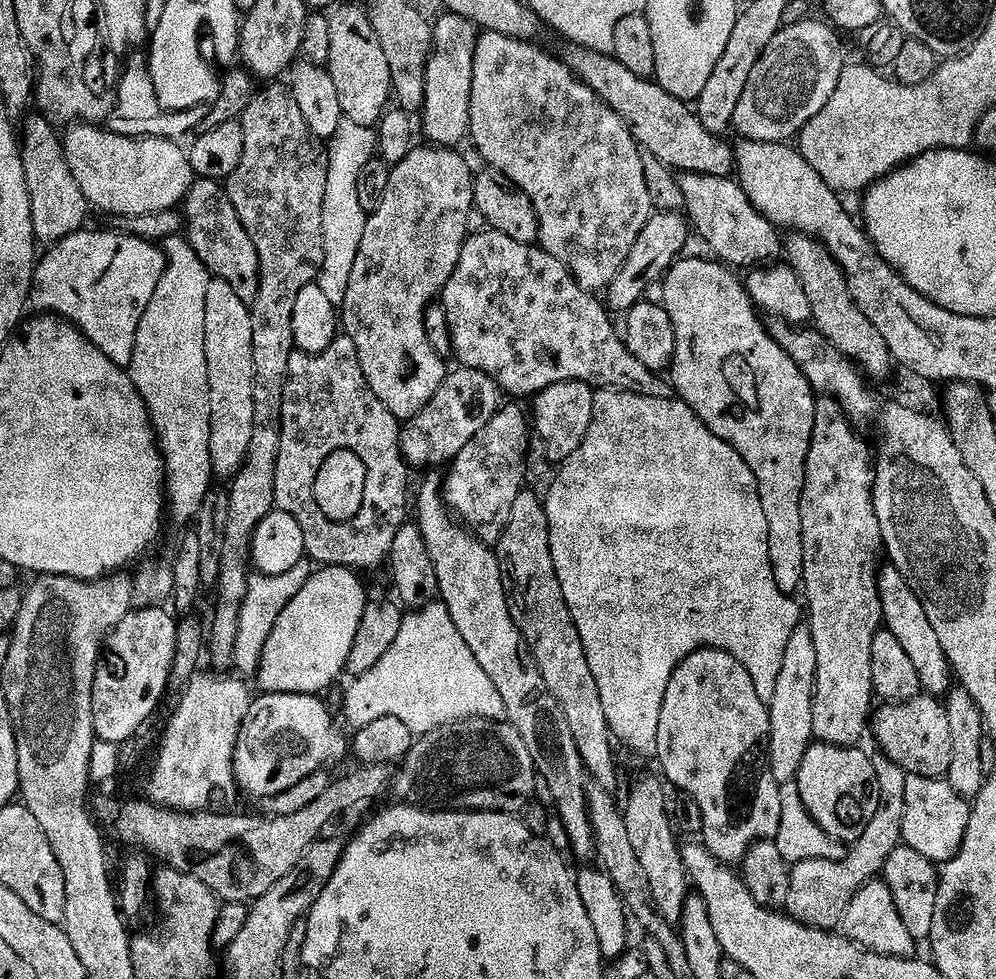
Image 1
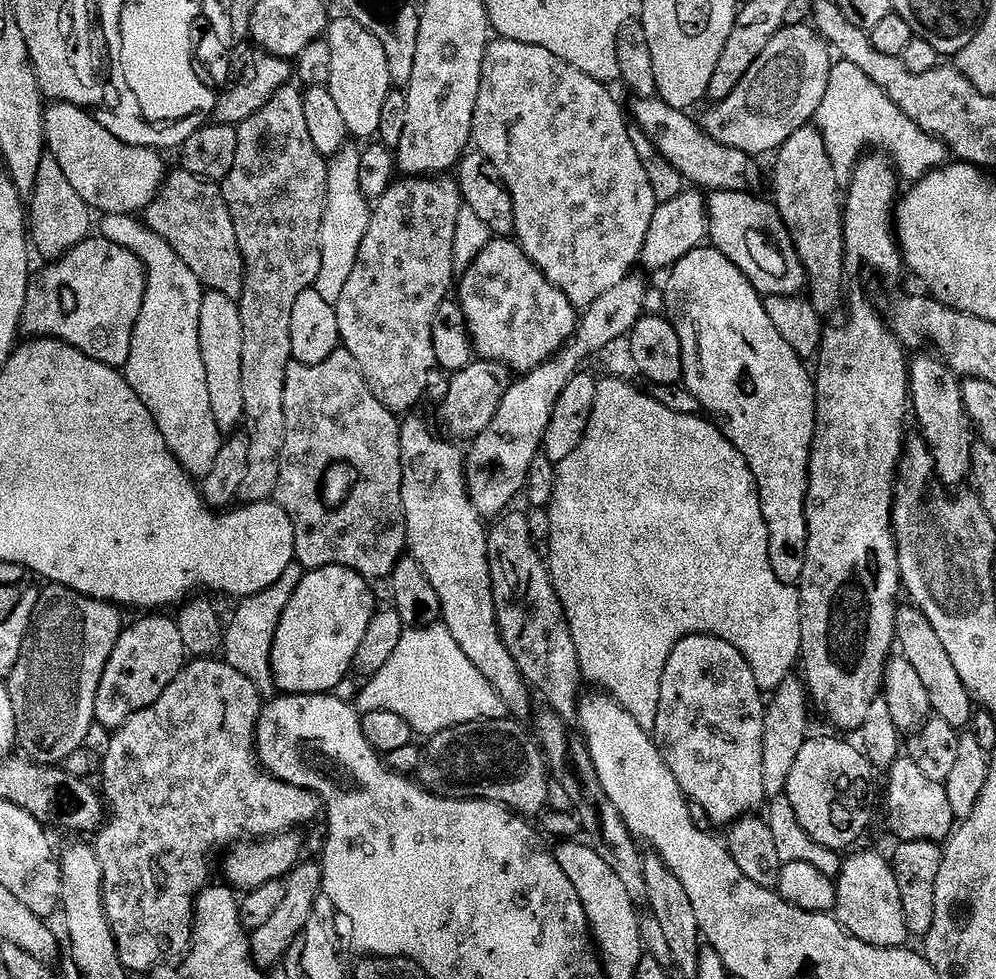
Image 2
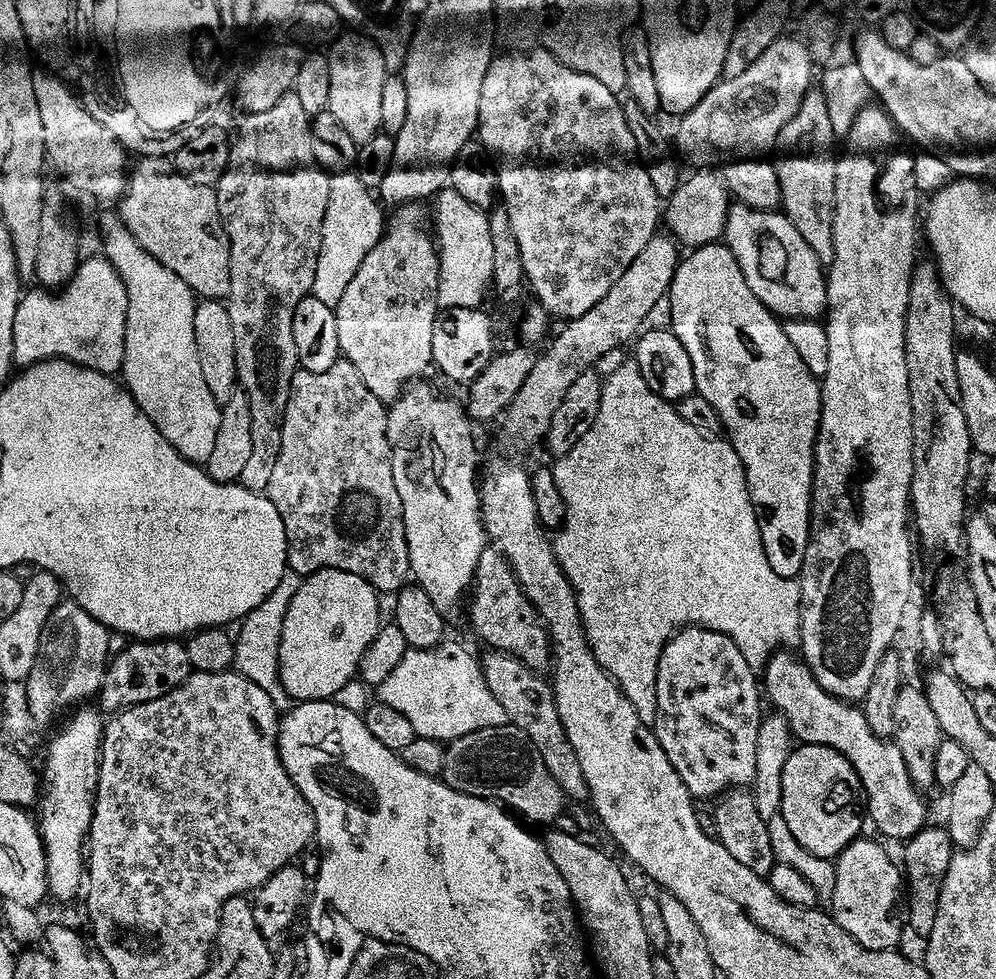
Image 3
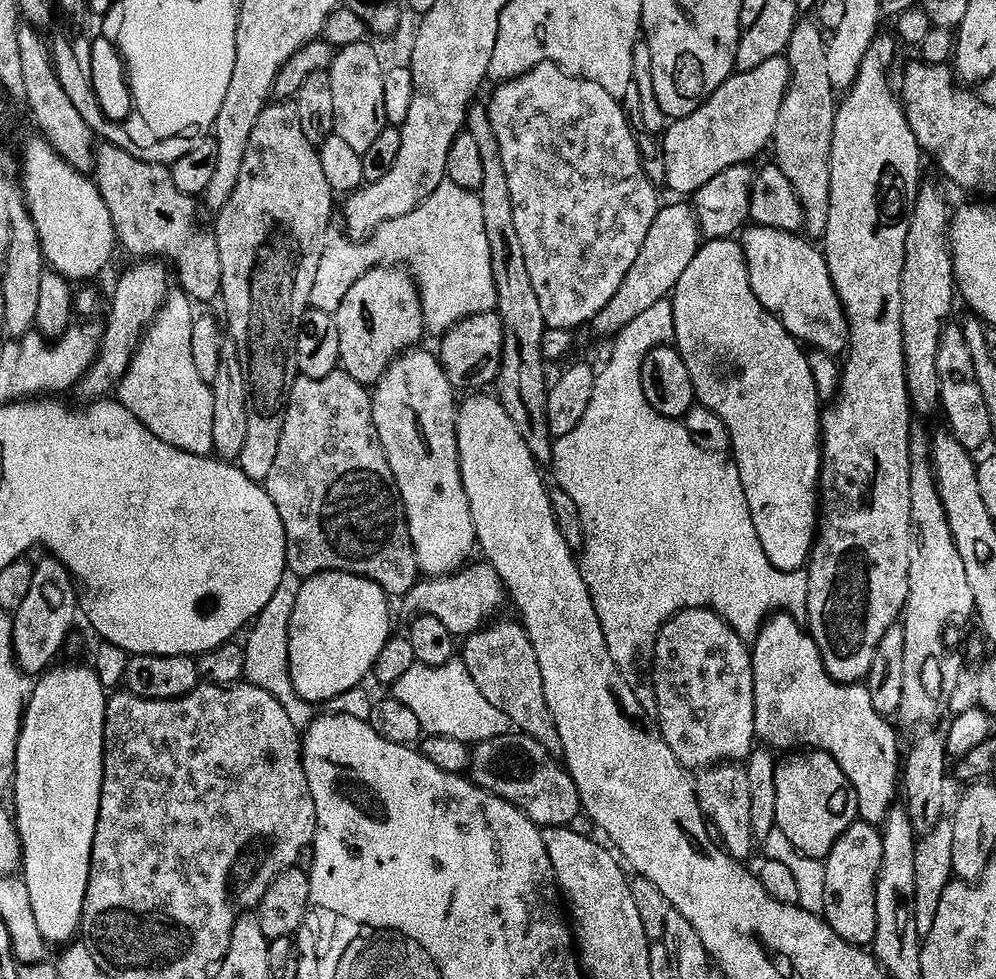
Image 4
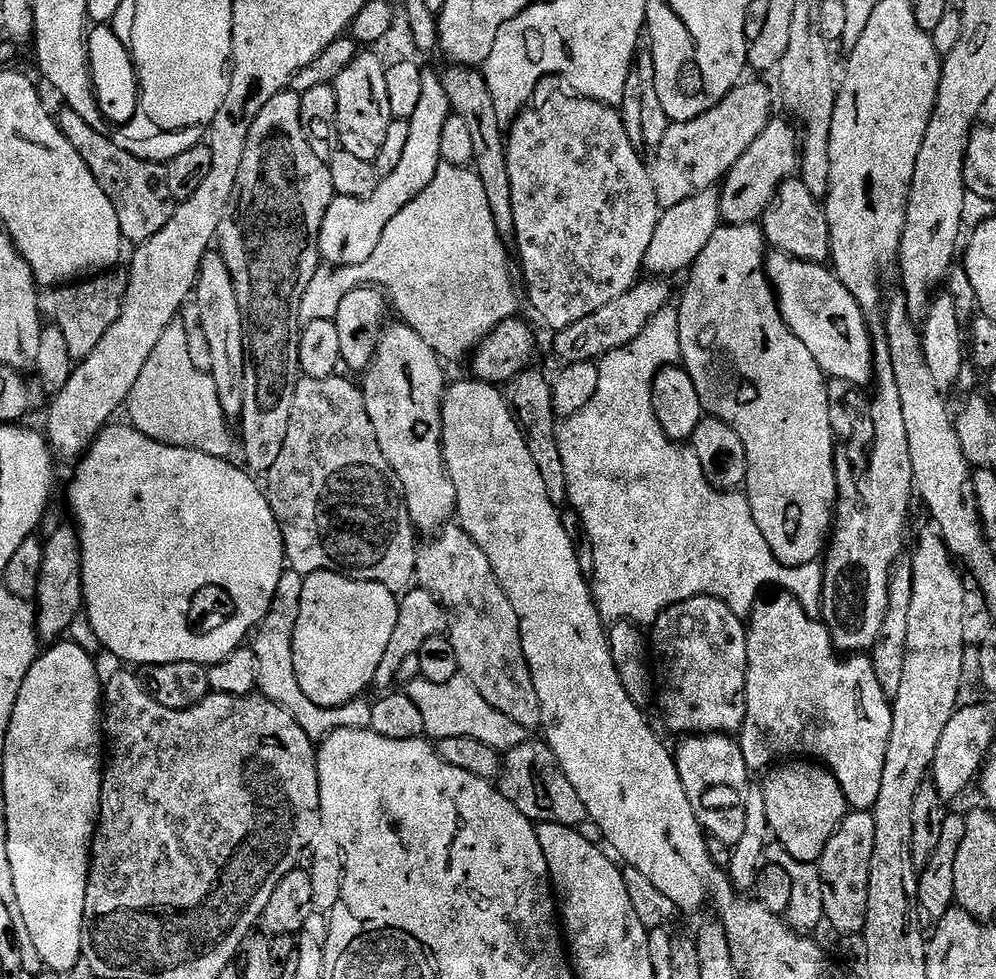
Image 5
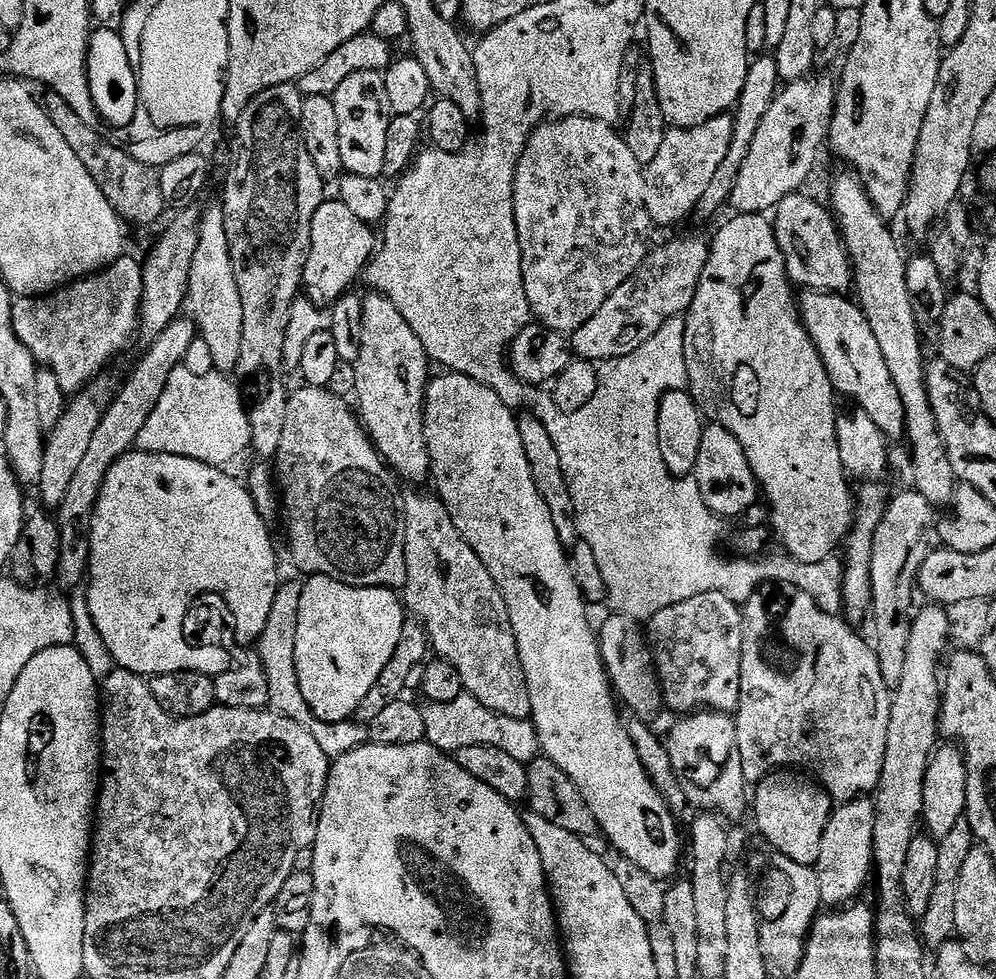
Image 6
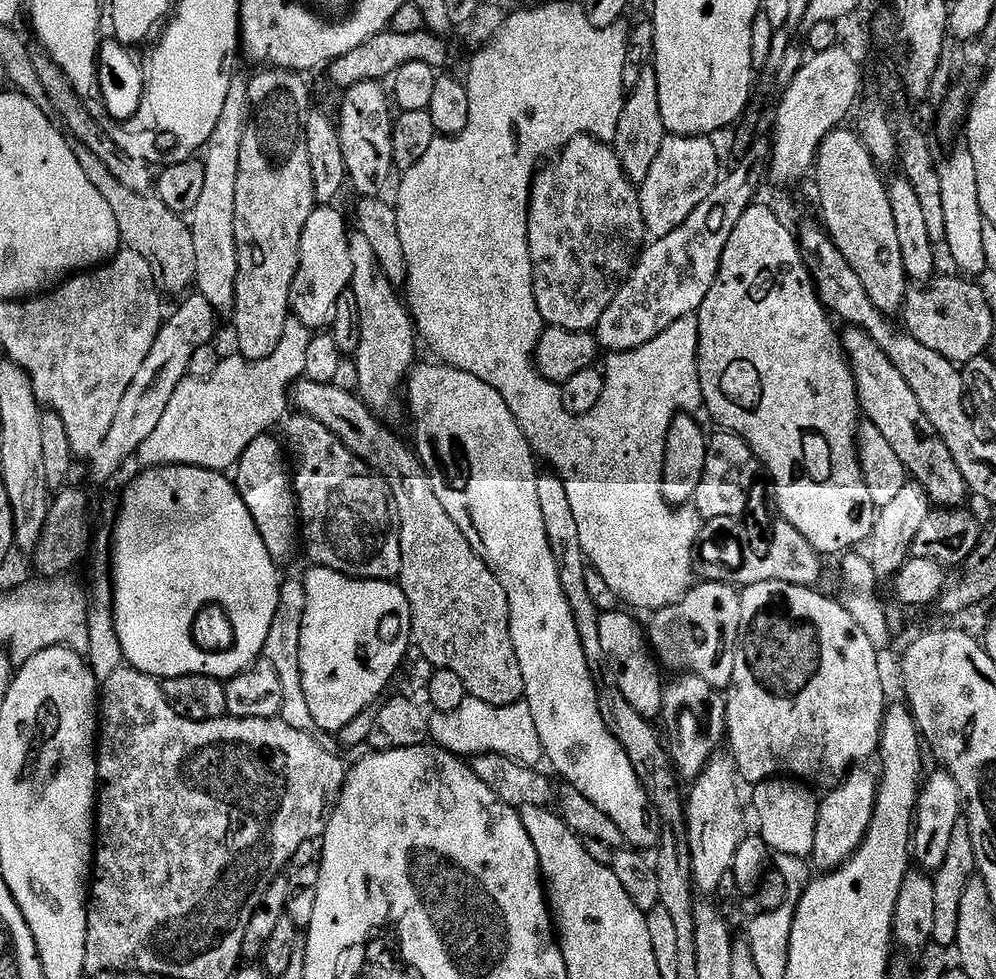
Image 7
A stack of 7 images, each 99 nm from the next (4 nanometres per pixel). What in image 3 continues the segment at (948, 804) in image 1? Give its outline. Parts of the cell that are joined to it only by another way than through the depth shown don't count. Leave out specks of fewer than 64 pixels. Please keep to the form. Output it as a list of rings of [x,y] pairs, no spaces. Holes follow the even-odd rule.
[[[785,650],[776,653],[768,661],[768,666],[762,673],[762,688],[766,693],[767,703],[769,700],[776,707],[773,709],[786,718],[793,737],[800,744],[817,744],[838,750],[838,754],[845,756],[850,762],[850,766],[854,766],[854,770],[864,787],[866,812],[870,817],[871,827],[873,824],[881,832],[879,835],[885,841],[901,840],[901,842],[907,842],[911,840],[929,823],[928,804],[920,797],[923,796],[921,789],[914,786],[914,782],[910,778],[910,770],[906,770],[902,750],[898,750],[898,746],[891,739],[874,734],[874,730],[870,730],[864,717],[863,707],[847,700],[839,700],[838,697],[831,696],[826,690],[822,690],[818,678],[814,678],[814,674],[808,669],[803,659],[799,655],[792,655],[796,654]]]

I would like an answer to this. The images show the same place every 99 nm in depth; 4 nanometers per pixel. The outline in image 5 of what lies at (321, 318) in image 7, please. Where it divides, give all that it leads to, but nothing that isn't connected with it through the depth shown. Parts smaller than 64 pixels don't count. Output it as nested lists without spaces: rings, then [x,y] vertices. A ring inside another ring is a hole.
[[[431,70],[425,71],[422,78],[422,95],[418,98],[418,107],[407,120],[410,126],[410,138],[406,141],[406,154],[402,154],[394,174],[381,179],[378,190],[366,200],[346,198],[335,195],[326,210],[326,218],[322,218],[320,231],[320,259],[333,269],[346,266],[358,266],[378,250],[378,242],[382,242],[382,230],[390,226],[390,221],[410,206],[434,182],[434,174],[438,174],[441,166],[442,130],[446,122],[454,115],[450,106],[450,98],[446,96],[444,81]]]

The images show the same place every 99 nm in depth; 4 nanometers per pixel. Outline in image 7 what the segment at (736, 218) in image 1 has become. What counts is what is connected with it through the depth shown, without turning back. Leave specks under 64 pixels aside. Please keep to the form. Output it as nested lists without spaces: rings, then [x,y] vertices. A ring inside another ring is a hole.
[[[845,327],[842,332],[842,343],[844,355],[848,357],[848,364],[852,367],[852,376],[856,380],[856,396],[860,399],[863,419],[877,427],[882,437],[890,442],[891,449],[898,454],[899,461],[905,467],[907,475],[915,483],[920,484],[922,490],[926,490],[928,499],[933,505],[942,508],[961,507],[965,503],[963,500],[969,499],[970,496],[966,478],[962,478],[962,470],[958,470],[954,458],[950,458],[950,450],[946,450],[946,442],[942,442],[934,426],[930,426],[930,418],[922,414],[922,406],[918,406],[918,398],[914,398],[914,390],[906,386],[906,378],[898,374],[898,368],[894,366],[894,362],[890,362],[890,358],[886,358],[886,354],[882,354],[874,340],[862,330]]]

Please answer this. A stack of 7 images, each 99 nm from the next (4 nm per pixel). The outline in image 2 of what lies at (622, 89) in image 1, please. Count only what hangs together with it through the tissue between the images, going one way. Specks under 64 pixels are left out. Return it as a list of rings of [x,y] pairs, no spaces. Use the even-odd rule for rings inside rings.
[[[636,98],[631,102],[633,104],[630,116],[635,127],[643,130],[646,138],[654,142],[662,158],[666,158],[666,162],[670,162],[670,166],[674,166],[674,170],[678,170],[678,174],[682,174],[689,185],[709,193],[757,191],[756,187],[760,184],[760,168],[756,165],[755,155],[714,142],[714,138],[710,138],[697,121],[695,124],[688,117],[691,115],[685,109],[670,106],[664,100]]]

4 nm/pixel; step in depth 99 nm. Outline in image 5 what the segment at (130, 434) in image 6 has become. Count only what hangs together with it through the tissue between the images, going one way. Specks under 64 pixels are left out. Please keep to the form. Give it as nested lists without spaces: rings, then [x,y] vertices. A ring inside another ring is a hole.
[[[63,526],[54,534],[47,536],[43,541],[43,546],[42,574],[34,601],[36,631],[41,641],[56,642],[67,633],[68,627],[76,621],[84,608],[82,558],[80,557],[80,538],[77,529],[72,526]]]

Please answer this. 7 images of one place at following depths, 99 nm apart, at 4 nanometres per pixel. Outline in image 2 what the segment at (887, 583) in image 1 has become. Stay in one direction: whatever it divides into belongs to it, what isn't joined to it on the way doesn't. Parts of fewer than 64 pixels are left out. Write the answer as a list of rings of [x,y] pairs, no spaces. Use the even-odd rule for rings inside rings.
[[[915,606],[897,607],[896,609],[896,644],[899,655],[914,666],[930,697],[930,706],[935,719],[946,722],[951,728],[964,730],[973,723],[974,701],[972,695],[962,686],[962,678],[958,678],[958,670],[954,670],[954,661],[950,654],[942,647],[934,626],[930,626],[930,618],[922,614]],[[966,727],[966,728],[964,728]],[[964,728],[964,729],[963,729]]]

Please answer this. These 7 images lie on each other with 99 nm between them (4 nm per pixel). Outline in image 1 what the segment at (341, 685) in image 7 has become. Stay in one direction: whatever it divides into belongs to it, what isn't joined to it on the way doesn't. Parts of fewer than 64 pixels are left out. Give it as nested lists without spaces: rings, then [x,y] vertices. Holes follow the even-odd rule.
[[[321,567],[313,571],[312,576],[290,598],[290,606],[278,614],[278,622],[274,622],[274,630],[270,630],[270,638],[266,638],[266,650],[262,654],[260,669],[255,674],[255,683],[260,683],[260,692],[289,692],[290,694],[306,694],[315,696],[324,691],[341,675],[345,675],[350,648],[354,646],[358,628],[362,622],[363,612],[370,603],[370,596],[364,593],[364,584],[357,573],[350,568]]]

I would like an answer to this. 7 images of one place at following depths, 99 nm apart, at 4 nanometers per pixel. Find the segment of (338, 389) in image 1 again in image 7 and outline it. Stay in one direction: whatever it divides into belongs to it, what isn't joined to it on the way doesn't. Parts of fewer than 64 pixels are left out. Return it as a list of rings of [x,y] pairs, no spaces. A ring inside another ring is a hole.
[[[292,414],[283,421],[283,428],[283,439],[294,465],[302,548],[308,551],[311,563],[358,580],[395,581],[402,570],[402,546],[400,521],[390,486],[333,432],[326,430],[322,422],[303,414]]]

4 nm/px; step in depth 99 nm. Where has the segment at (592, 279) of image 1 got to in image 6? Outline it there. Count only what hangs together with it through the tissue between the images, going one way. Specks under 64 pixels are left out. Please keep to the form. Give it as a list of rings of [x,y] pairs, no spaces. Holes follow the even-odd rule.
[[[585,116],[549,119],[533,130],[530,142],[518,164],[514,180],[514,222],[518,226],[518,242],[522,250],[522,278],[526,286],[526,298],[530,302],[533,317],[555,332],[571,334],[586,322],[590,322],[590,318],[594,318],[594,314],[602,310],[606,298],[610,298],[610,294],[614,294],[618,286],[625,284],[638,271],[650,251],[648,239],[652,236],[654,225],[650,218],[650,210],[646,210],[646,178],[644,177],[646,168],[638,162],[638,158],[634,158],[627,139],[621,133],[619,136],[616,130],[613,125]]]

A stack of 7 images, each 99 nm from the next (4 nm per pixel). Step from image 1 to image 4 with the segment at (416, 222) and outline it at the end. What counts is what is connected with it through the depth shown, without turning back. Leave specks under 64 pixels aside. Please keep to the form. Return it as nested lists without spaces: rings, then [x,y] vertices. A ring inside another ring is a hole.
[[[400,266],[375,268],[367,272],[362,278],[358,278],[358,282],[354,282],[354,286],[350,286],[346,298],[342,298],[342,306],[338,306],[338,310],[334,315],[336,325],[338,326],[338,346],[340,347],[340,362],[343,371],[347,372],[350,378],[354,378],[358,383],[365,386],[375,386],[379,384],[380,379],[387,374],[388,367],[397,360],[399,356],[404,355],[404,353],[409,350],[415,349],[417,345],[419,345],[416,343],[418,343],[423,336],[426,336],[426,329],[424,327],[424,307],[420,301],[420,287],[416,285],[416,279],[413,278],[412,273]]]

